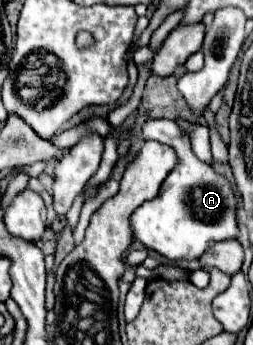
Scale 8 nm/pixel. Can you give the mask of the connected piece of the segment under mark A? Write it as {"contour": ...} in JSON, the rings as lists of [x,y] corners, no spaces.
{"contour":[[[147,120],[143,126],[143,138],[169,144],[177,154],[177,166],[169,172],[161,184],[159,196],[145,202],[131,216],[135,240],[147,248],[159,252],[169,260],[195,260],[209,246],[221,240],[237,236],[235,204],[237,198],[229,182],[215,172],[215,168],[203,164],[191,150],[189,134],[177,122],[171,120]]]}

